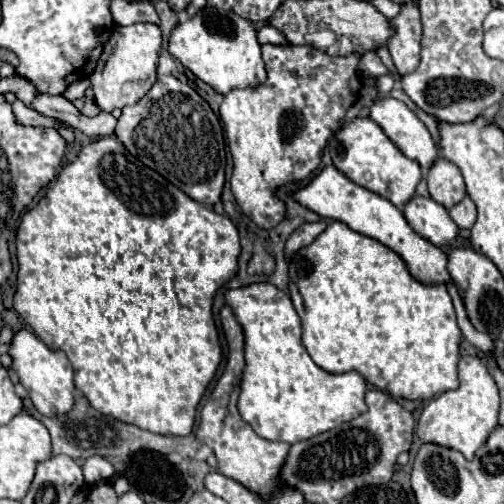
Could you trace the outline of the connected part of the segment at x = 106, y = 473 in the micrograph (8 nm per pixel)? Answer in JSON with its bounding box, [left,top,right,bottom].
[83,455,115,485]

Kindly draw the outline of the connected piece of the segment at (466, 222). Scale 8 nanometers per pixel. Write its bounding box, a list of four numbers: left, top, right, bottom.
[449,197,477,229]

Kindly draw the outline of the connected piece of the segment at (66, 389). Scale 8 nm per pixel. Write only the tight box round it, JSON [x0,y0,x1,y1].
[9,329,73,417]

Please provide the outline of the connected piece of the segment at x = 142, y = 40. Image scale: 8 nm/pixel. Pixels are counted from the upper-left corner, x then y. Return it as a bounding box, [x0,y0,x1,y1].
[91,23,161,113]

